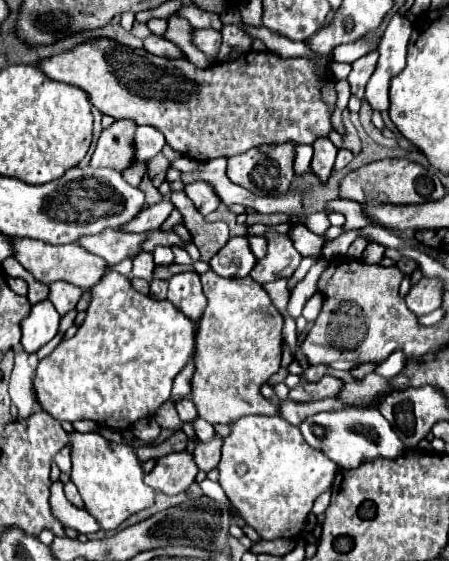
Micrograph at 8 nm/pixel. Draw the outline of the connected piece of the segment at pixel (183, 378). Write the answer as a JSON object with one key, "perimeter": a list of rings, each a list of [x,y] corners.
{"perimeter":[[[195,346],[188,364],[184,366],[184,370],[174,378],[174,386],[172,386],[172,398],[170,401],[176,402],[176,400],[192,400],[192,390],[190,390],[190,378],[192,378],[195,371],[194,364]]]}

